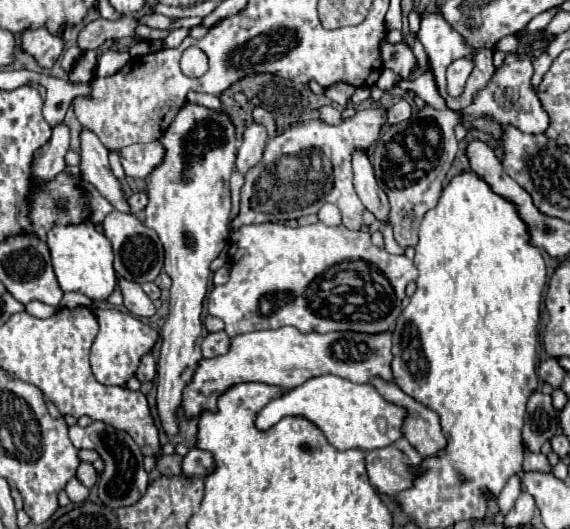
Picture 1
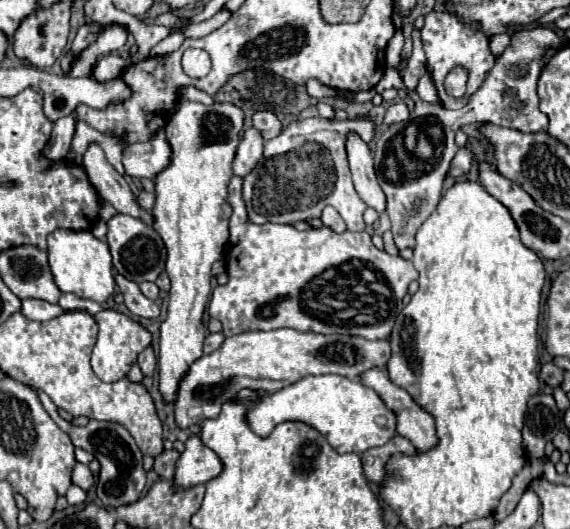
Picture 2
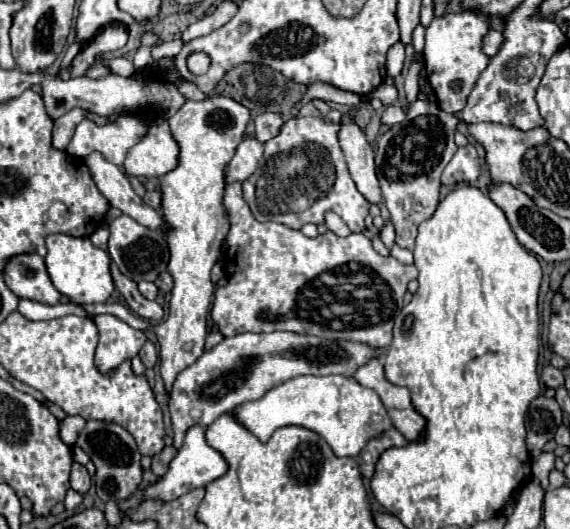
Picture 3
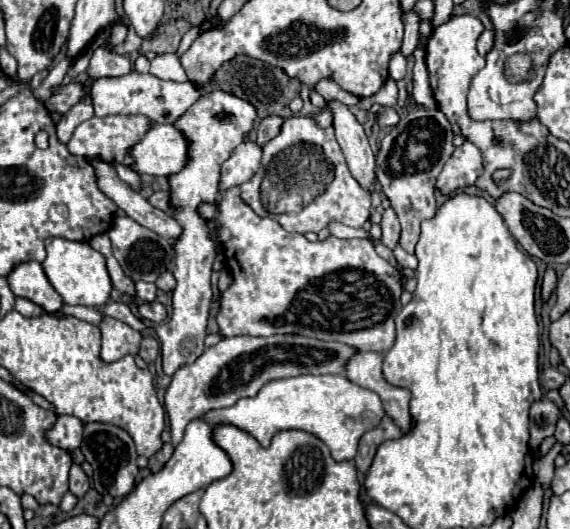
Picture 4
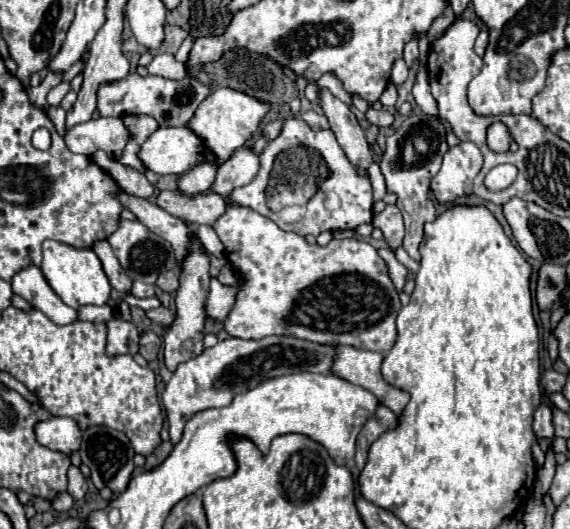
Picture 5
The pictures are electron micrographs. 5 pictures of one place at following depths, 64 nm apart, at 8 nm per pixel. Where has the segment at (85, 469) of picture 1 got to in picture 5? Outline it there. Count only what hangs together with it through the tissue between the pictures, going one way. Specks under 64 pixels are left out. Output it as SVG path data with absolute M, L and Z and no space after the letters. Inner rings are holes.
M76 466L68 468L68 494L74 500L84 498L84 494L86 494L86 478L82 476L82 472Z

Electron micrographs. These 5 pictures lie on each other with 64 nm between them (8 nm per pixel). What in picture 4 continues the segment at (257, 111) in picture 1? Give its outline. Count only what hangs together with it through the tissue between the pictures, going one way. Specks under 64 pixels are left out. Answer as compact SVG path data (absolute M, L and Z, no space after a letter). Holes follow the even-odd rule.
M268 116L260 122L258 126L258 138L256 138L256 144L258 146L264 146L268 140L272 140L274 136L278 136L280 132L280 126L282 126L282 118L280 116Z

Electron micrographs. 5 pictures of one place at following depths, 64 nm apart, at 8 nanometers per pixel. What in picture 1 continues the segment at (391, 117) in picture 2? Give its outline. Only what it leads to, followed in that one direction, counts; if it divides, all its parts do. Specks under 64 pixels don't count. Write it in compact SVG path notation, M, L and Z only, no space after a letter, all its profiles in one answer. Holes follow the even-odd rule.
M400 100L388 108L388 118L386 118L388 124L398 124L408 118L410 118L410 104L406 100Z

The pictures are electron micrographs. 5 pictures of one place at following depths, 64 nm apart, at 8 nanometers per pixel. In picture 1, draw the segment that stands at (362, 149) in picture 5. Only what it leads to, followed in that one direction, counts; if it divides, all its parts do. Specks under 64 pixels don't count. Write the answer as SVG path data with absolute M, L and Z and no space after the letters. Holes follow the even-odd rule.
M354 150L354 154L352 154L352 170L354 170L354 188L356 188L356 194L362 200L362 204L380 222L388 222L388 212L390 212L388 198L386 198L384 190L376 184L372 164L370 164L364 150Z

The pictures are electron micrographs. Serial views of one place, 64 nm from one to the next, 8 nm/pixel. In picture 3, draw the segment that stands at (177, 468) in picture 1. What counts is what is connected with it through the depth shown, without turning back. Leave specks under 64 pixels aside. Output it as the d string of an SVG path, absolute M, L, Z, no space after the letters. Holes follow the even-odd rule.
M166 446L162 452L158 452L158 454L152 458L152 466L150 466L150 470L152 470L156 476L166 474L168 464L170 464L170 460L172 460L174 456L176 456L176 448L174 448L174 446Z

